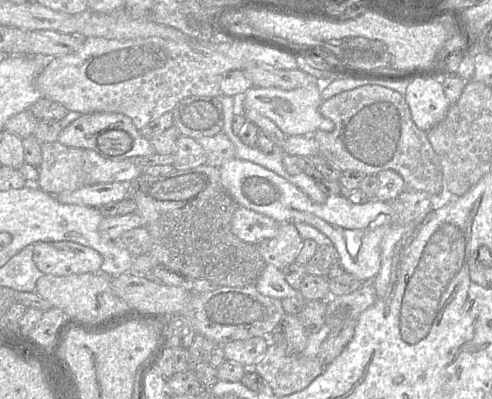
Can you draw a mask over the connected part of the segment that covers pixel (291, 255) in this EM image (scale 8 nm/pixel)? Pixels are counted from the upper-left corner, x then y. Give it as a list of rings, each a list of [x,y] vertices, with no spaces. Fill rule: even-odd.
[[[281,223],[277,235],[260,242],[258,249],[266,264],[282,270],[295,262],[303,240],[294,223]]]

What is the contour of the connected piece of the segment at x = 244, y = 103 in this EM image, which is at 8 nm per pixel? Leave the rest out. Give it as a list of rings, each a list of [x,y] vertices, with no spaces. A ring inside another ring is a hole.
[[[310,84],[292,90],[252,87],[240,98],[240,111],[243,112],[243,109],[258,111],[271,119],[286,136],[309,136],[319,130],[331,132],[334,130],[333,121],[320,113],[320,105],[323,102],[322,84]]]

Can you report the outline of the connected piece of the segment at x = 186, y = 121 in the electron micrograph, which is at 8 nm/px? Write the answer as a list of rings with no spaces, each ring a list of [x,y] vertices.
[[[190,96],[182,99],[172,110],[173,125],[181,135],[195,140],[220,133],[224,125],[223,107],[220,96]]]

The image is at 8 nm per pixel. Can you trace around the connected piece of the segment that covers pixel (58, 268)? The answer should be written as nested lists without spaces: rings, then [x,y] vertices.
[[[71,241],[36,242],[33,245],[33,261],[44,274],[67,276],[101,270],[103,258],[93,248]]]

